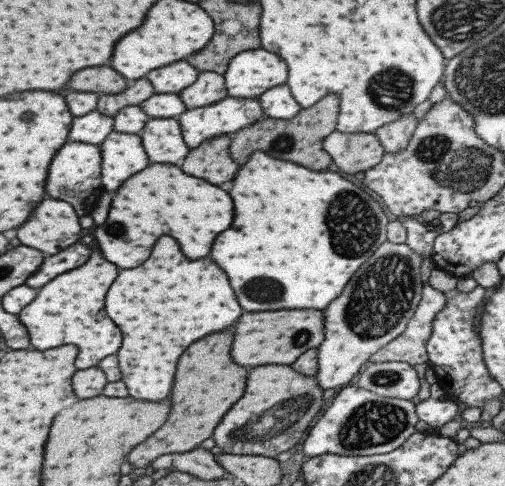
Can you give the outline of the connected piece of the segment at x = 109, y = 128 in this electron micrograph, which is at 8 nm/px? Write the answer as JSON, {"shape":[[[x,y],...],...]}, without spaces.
{"shape":[[[97,109],[76,117],[70,127],[70,141],[90,143],[99,146],[114,129],[114,118],[100,113]]]}

